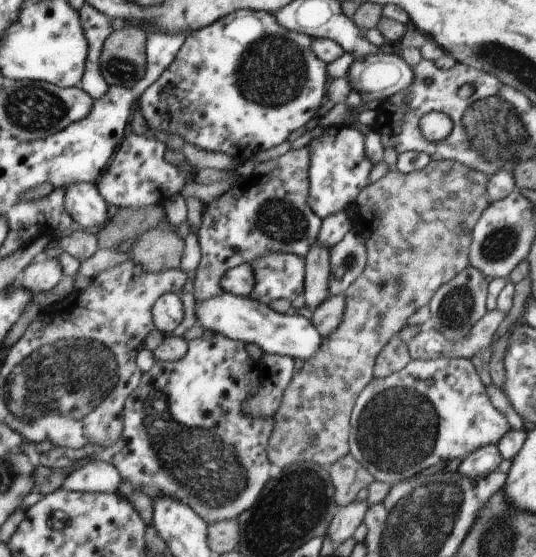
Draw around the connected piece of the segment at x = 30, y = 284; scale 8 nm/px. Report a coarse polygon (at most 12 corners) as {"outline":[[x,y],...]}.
{"outline":[[43,258],[23,274],[22,287],[52,290],[64,278],[56,258]]}

